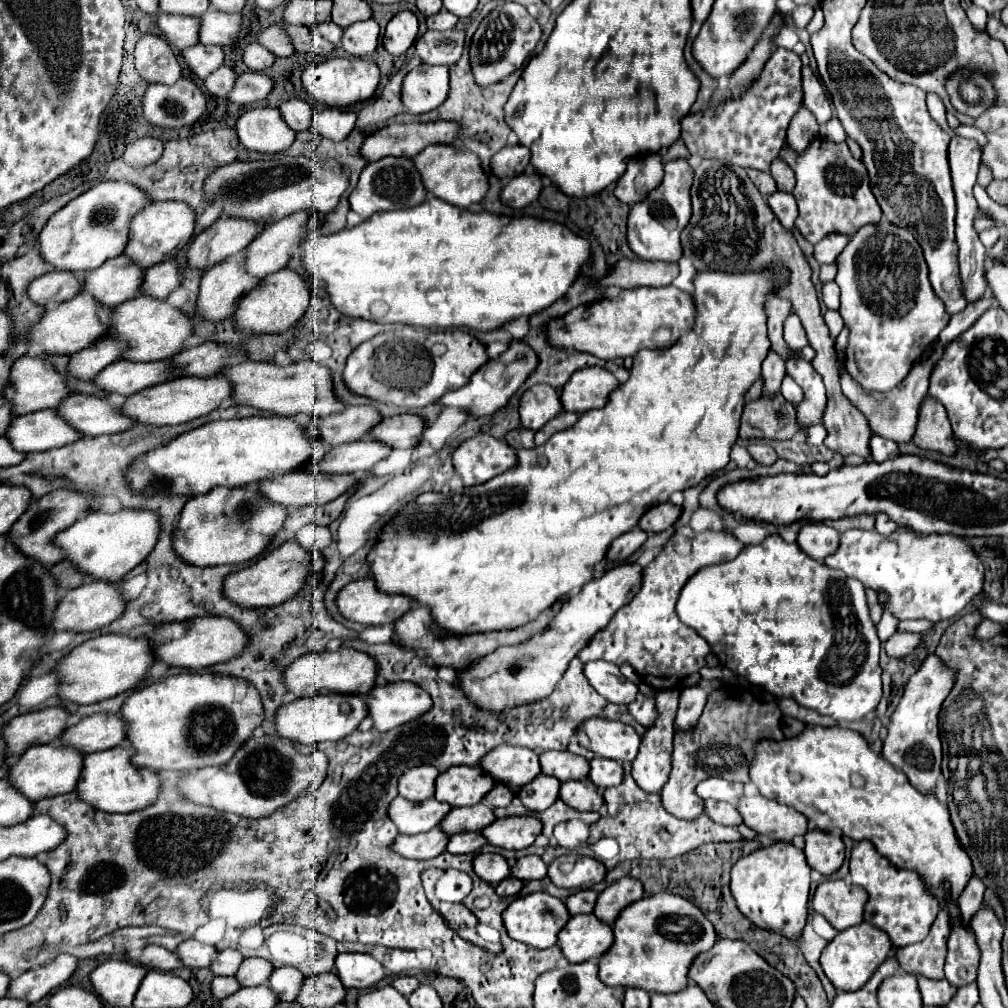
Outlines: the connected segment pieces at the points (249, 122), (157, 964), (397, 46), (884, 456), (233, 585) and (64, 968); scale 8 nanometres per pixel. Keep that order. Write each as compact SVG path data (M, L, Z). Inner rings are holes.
M252 108L236 122L238 140L246 150L254 152L284 152L292 146L296 132L292 132L276 108Z
M146 946L138 958L138 962L146 968L154 968L154 970L164 970L164 972L170 972L170 970L176 970L180 968L180 960L176 960L176 954L162 948L162 946Z
M402 10L388 22L382 42L390 54L400 56L414 44L416 34L418 34L418 20L414 12Z
M874 434L872 440L870 440L870 450L872 450L872 458L876 462L884 462L898 450L898 444L888 440L888 438L882 438L882 436Z
M284 542L280 548L272 550L268 556L256 560L252 566L240 568L236 572L230 572L228 578L224 578L224 596L228 596L230 602L240 604L242 608L272 608L282 604L284 600L294 598L308 582L310 568L318 568L322 572L322 562L304 550L300 544Z
M60 954L52 964L36 970L28 970L18 978L12 978L8 986L8 996L34 1004L40 998L48 996L54 988L60 988L72 976L76 964L78 960L74 956Z

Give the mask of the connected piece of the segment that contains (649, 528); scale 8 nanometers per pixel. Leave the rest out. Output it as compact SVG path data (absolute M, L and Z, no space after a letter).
M664 504L656 506L656 508L650 508L648 512L644 512L644 516L640 518L640 524L638 528L642 528L646 534L652 534L652 532L662 532L668 528L668 518L666 518L666 508Z

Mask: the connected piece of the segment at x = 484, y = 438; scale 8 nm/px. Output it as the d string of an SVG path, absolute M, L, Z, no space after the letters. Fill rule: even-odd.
M478 434L464 440L452 454L456 474L466 486L488 482L492 476L506 472L516 464L516 452L488 434Z

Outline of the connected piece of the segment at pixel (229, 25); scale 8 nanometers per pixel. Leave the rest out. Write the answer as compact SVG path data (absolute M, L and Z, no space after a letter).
M206 10L200 16L200 44L232 44L240 32L240 14Z

